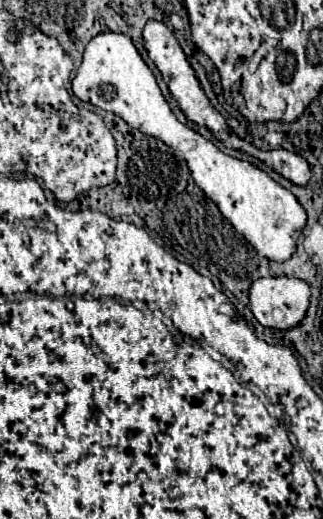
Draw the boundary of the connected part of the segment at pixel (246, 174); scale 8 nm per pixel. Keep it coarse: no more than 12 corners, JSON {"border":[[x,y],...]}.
{"border":[[96,35],[78,99],[184,155],[262,257],[286,261],[298,199],[180,123],[130,35]]}

